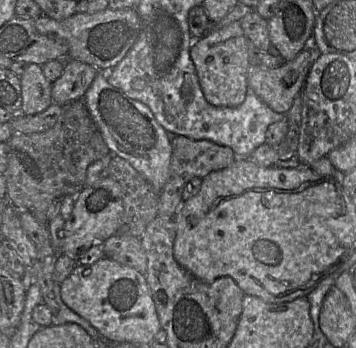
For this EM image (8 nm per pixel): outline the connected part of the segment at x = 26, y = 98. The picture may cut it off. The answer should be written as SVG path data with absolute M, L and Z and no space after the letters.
M28 64L20 76L22 115L34 115L46 110L52 103L52 83L49 82L42 71L42 66Z

